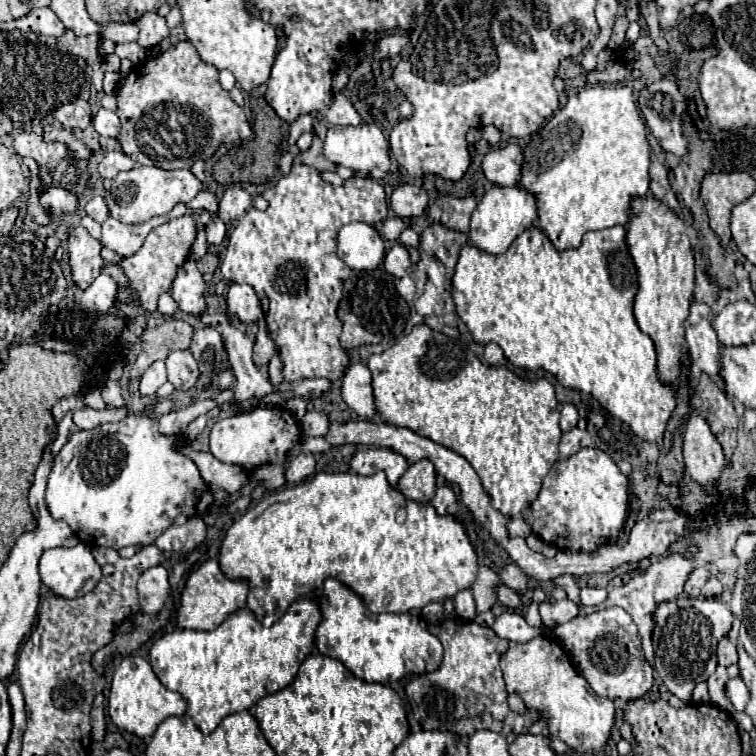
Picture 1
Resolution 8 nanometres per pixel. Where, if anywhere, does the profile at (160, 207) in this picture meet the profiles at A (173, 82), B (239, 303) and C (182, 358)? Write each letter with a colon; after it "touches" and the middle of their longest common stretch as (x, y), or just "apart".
A: touches (161, 168)
B: apart
C: apart

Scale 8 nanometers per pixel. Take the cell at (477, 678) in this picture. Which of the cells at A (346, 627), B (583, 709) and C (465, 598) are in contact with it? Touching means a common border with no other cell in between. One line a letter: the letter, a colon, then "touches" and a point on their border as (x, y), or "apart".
A: touches (441, 660)
B: touches (501, 670)
C: touches (463, 618)

